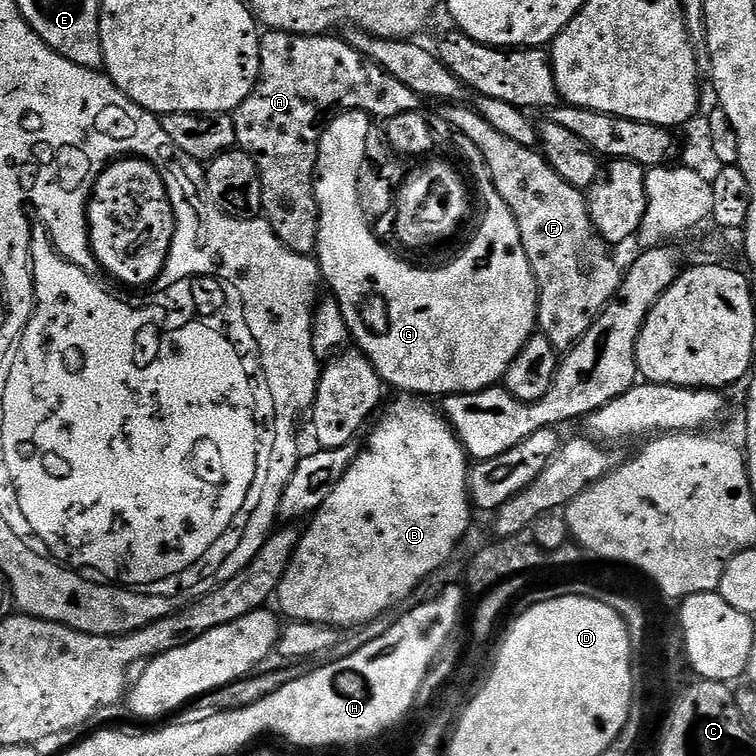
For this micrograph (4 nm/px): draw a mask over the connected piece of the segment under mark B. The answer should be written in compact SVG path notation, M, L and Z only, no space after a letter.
M400 394L395 398L397 400L388 409L385 407L379 413L379 416L381 415L380 421L378 421L378 416L375 421L375 424L377 423L376 429L368 436L368 445L365 443L361 447L360 453L356 455L350 466L350 470L346 470L346 474L342 474L338 486L334 486L334 490L330 490L326 502L322 502L322 506L317 508L311 519L307 521L307 524L309 523L308 529L306 527L303 529L300 544L296 547L294 558L290 562L278 589L278 601L280 600L281 608L279 611L285 617L288 615L289 621L301 620L311 624L326 624L337 630L345 630L344 628L352 628L355 624L364 624L367 620L382 615L387 608L392 608L399 600L406 599L431 572L438 571L451 558L452 551L459 546L460 539L467 534L468 527L472 524L474 505L472 497L468 495L470 457L464 451L464 446L456 437L452 427L445 420L443 411L438 410L437 405L436 408L432 405L435 403L415 394Z

